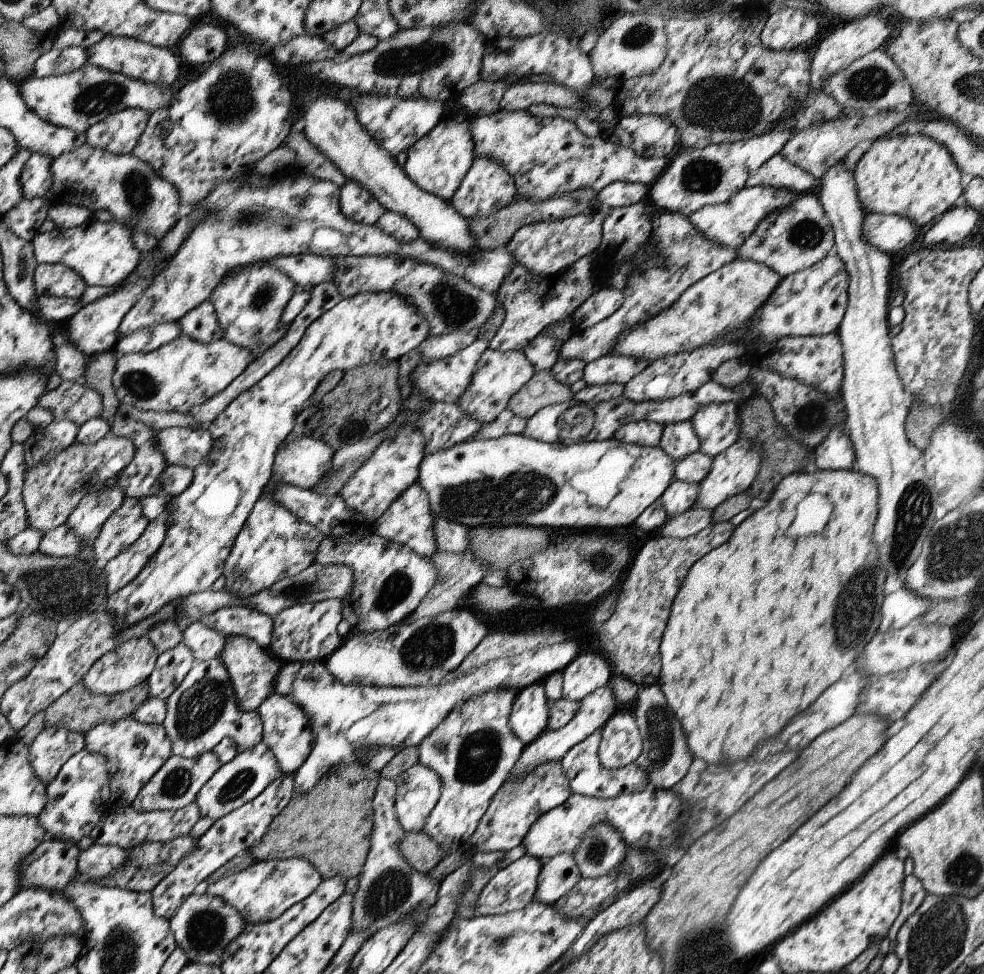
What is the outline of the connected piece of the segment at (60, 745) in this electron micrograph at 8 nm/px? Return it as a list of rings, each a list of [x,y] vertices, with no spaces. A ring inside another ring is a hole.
[[[45,726],[30,745],[30,762],[40,782],[50,784],[74,754],[85,749],[85,735],[64,726]]]

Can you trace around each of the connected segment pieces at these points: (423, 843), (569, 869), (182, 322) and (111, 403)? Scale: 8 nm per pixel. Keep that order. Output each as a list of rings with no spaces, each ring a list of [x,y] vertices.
[[[404,832],[400,842],[400,854],[412,870],[429,874],[446,856],[446,852],[424,832]]]
[[[558,854],[544,861],[538,876],[538,888],[533,902],[555,904],[581,880],[580,870],[571,854]]]
[[[210,298],[204,300],[202,304],[198,304],[190,312],[186,312],[177,323],[180,326],[181,334],[190,336],[198,342],[214,342],[214,340],[221,340],[224,337]]]
[[[117,349],[108,350],[98,354],[94,359],[88,361],[88,368],[84,374],[84,382],[87,388],[96,390],[103,399],[102,418],[108,422],[110,429],[114,422],[114,415],[119,409],[120,401],[114,392],[112,378],[116,370],[116,360],[124,356]]]

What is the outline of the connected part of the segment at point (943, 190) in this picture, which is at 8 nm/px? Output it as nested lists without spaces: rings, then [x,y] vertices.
[[[904,134],[874,141],[854,166],[853,174],[858,200],[865,212],[906,216],[920,229],[955,207],[964,190],[960,168],[946,146],[924,134]]]

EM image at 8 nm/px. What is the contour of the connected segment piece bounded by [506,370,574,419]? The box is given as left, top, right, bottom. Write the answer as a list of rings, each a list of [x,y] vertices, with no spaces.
[[[540,370],[510,398],[506,410],[513,416],[530,419],[542,408],[560,403],[571,404],[573,398],[571,388],[558,382],[551,370]]]

